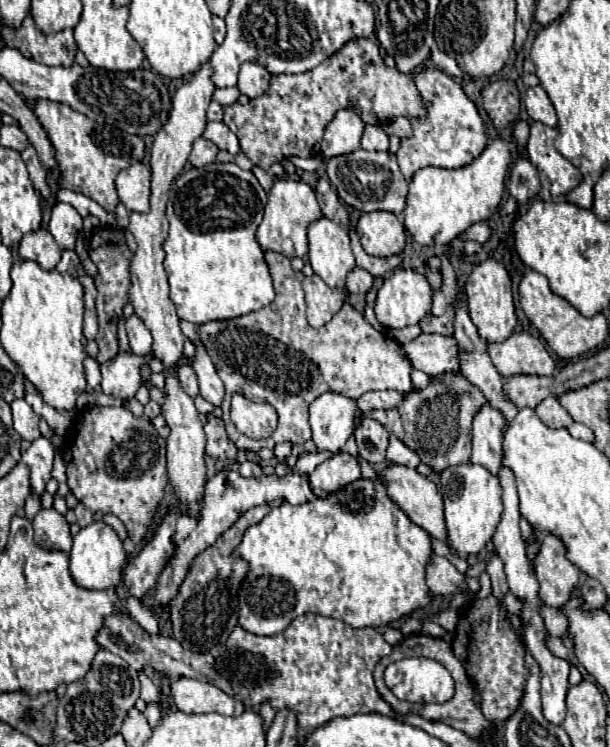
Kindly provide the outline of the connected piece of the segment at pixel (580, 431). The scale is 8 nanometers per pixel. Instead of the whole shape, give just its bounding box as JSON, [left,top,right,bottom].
[568,424,594,442]

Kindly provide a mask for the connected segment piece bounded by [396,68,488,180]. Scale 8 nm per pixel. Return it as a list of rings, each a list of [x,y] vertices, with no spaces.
[[[434,68],[416,72],[416,86],[424,104],[428,106],[426,108],[428,116],[424,120],[412,120],[412,128],[414,128],[412,136],[402,138],[402,146],[396,156],[404,178],[410,180],[410,176],[424,166],[462,168],[474,162],[486,148],[488,138],[486,138],[484,122],[476,106],[462,92],[462,86],[452,82],[446,74]]]

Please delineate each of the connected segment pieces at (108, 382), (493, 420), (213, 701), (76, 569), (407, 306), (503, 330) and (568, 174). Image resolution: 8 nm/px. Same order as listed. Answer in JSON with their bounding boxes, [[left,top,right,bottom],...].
[[102,352,146,398],[470,402,506,474],[170,678,244,716],[70,520,128,590],[374,268,432,328],[464,258,518,342],[528,122,582,196]]

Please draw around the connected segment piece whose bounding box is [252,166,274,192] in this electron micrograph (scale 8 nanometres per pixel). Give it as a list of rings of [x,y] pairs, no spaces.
[[[254,166],[252,168],[252,174],[258,178],[258,182],[260,182],[260,186],[268,192],[270,188],[272,188],[272,182],[274,182],[274,178],[266,172],[266,170],[262,170],[262,168],[258,168],[258,166]]]

